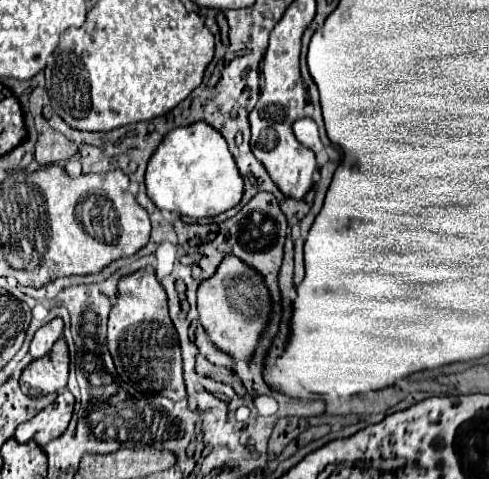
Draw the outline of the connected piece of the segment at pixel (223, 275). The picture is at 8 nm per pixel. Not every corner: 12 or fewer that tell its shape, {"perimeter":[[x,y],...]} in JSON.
{"perimeter":[[228,255],[198,289],[212,341],[248,359],[268,323],[262,279]]}

